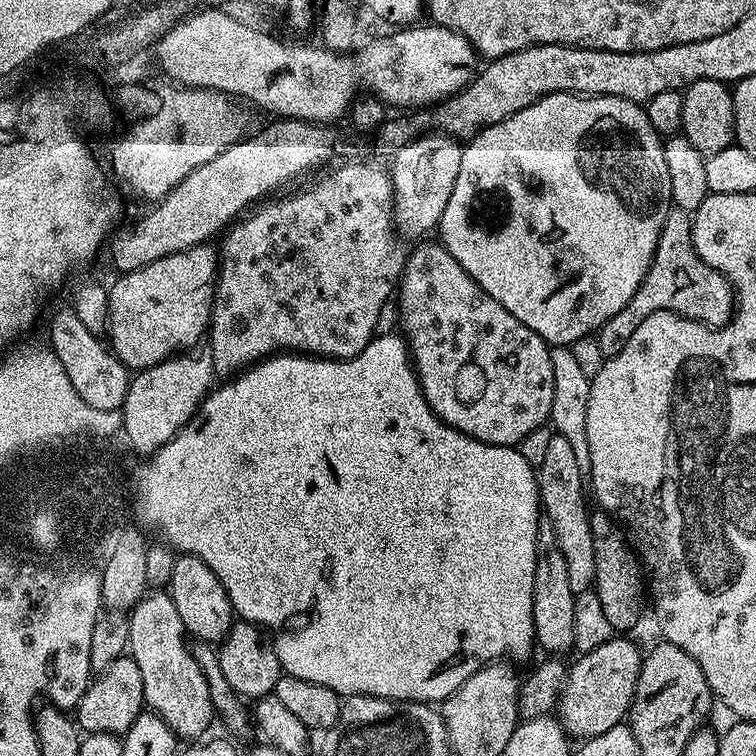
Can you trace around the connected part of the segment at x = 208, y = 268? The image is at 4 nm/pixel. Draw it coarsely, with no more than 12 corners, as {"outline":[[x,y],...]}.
{"outline":[[209,243],[119,275],[108,342],[156,365],[211,325]]}

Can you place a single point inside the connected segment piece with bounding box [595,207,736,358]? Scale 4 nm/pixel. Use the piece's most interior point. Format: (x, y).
(678, 281)

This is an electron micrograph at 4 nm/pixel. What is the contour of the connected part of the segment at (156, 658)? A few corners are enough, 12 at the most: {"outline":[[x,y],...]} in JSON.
{"outline":[[167,591],[130,609],[145,705],[177,738],[214,719],[202,666]]}

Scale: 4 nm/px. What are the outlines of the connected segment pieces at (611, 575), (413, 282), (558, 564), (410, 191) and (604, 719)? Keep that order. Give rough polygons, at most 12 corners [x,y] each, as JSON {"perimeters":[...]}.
{"perimeters":[[[590,515],[594,591],[613,631],[646,604],[639,557],[621,525]],[[443,244],[411,249],[400,324],[442,422],[519,445],[552,348]],[[540,521],[532,621],[544,654],[575,649],[577,595],[554,526]],[[440,132],[393,153],[393,223],[439,227],[463,147]],[[611,638],[576,656],[558,701],[569,737],[625,723],[642,652]]]}

